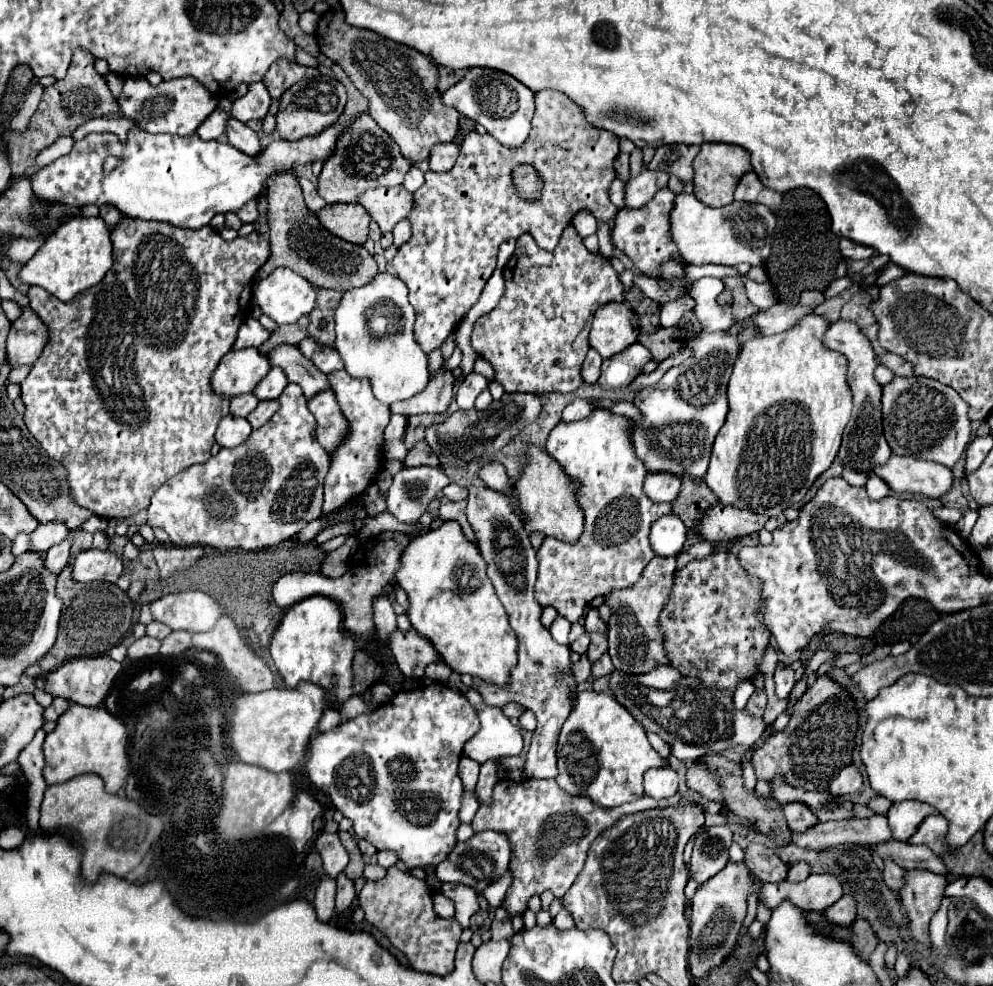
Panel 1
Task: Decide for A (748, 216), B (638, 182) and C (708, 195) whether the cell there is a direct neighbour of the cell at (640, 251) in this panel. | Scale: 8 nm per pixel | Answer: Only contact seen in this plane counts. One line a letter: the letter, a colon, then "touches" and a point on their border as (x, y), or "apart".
A: touches (671, 232)
B: touches (648, 201)
C: apart

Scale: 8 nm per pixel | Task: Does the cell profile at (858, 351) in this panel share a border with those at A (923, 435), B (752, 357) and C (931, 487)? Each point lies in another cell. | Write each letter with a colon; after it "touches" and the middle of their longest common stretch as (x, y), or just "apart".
A: touches (881, 421)
B: touches (846, 382)
C: touches (881, 464)

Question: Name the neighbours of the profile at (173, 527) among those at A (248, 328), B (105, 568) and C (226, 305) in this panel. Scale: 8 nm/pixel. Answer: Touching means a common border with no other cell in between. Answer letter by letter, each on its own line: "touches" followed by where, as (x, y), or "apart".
A: apart
B: apart
C: touches (173, 476)

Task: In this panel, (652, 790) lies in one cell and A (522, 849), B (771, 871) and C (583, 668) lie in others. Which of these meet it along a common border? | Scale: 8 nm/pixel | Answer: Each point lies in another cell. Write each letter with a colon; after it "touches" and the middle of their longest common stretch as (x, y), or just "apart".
A: touches (659, 799)
B: apart
C: apart

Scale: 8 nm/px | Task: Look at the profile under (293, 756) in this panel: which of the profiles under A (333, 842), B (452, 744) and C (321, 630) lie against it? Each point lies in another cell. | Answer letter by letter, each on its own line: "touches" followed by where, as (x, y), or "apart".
A: apart
B: touches (306, 750)
C: touches (312, 684)

